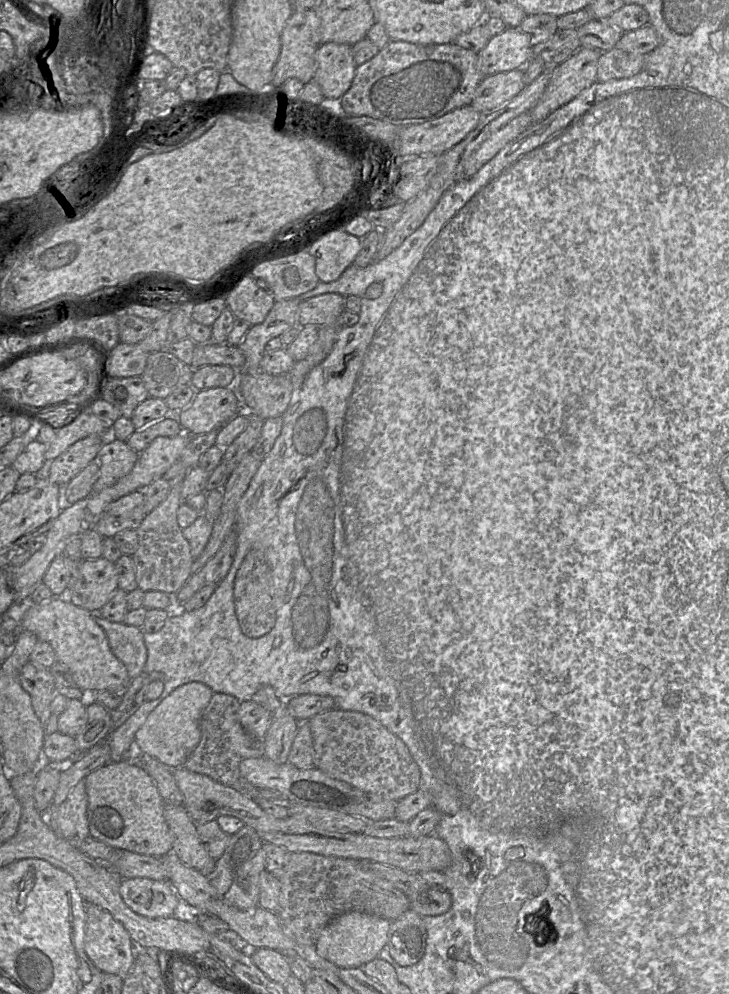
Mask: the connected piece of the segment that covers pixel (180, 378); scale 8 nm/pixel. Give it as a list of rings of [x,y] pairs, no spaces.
[[[166,351],[148,355],[141,375],[149,397],[165,399],[178,386],[191,384],[194,369]]]

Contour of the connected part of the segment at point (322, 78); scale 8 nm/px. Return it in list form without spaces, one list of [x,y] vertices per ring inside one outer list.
[[[328,42],[316,51],[315,81],[327,98],[339,99],[351,87],[357,65],[352,56],[352,45]]]

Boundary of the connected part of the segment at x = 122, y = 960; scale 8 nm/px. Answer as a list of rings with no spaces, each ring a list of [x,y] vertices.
[[[87,904],[84,950],[91,962],[103,973],[126,978],[136,959],[136,945],[119,921],[95,904]]]

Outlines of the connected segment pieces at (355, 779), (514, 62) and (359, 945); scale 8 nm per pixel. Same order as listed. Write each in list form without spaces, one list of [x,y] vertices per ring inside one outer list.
[[[332,709],[308,721],[314,745],[314,767],[330,777],[383,800],[398,801],[419,789],[421,770],[405,743],[369,715]]]
[[[507,27],[478,53],[479,68],[484,76],[520,69],[531,59],[531,52],[529,36],[518,27]]]
[[[350,911],[333,918],[319,934],[316,952],[319,956],[342,968],[361,968],[378,957],[386,946],[391,921],[362,912]]]

